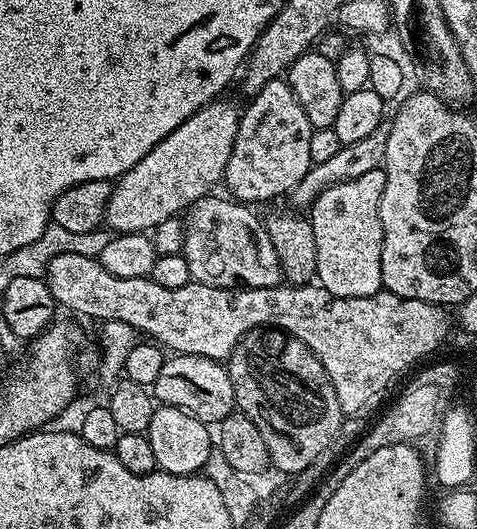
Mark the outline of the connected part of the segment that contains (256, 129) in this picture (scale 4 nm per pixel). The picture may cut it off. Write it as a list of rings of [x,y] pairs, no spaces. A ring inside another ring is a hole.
[[[280,79],[265,83],[256,97],[246,102],[239,118],[237,139],[229,155],[229,163],[223,172],[226,192],[236,201],[256,203],[271,201],[274,197],[286,198],[293,187],[312,167],[309,155],[309,139],[313,132],[297,95]]]

